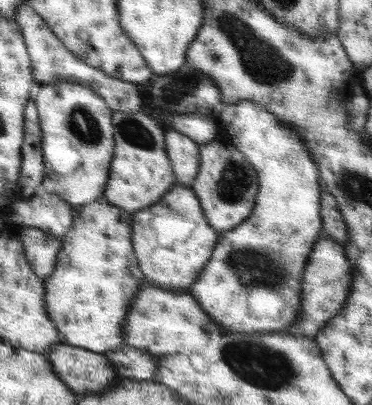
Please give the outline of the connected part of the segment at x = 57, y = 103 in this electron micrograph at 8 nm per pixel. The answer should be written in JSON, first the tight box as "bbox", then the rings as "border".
{"bbox":[34,83,114,207],"border":[[[41,83],[34,91],[37,113],[40,121],[42,137],[42,155],[44,159],[46,178],[41,189],[50,194],[57,194],[71,204],[71,207],[84,206],[95,200],[101,200],[110,173],[111,160],[114,156],[113,111],[105,100],[84,84]]]}

